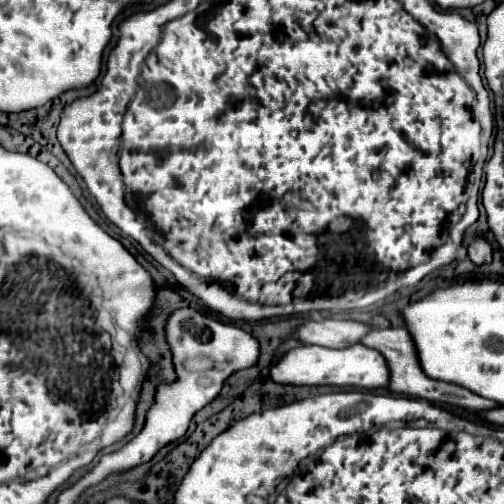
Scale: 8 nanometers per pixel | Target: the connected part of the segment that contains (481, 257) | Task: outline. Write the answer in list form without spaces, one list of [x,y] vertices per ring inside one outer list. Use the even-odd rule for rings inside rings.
[[[479,238],[475,240],[471,246],[469,246],[469,258],[475,266],[481,266],[481,264],[489,264],[491,262],[491,246],[487,240]]]

